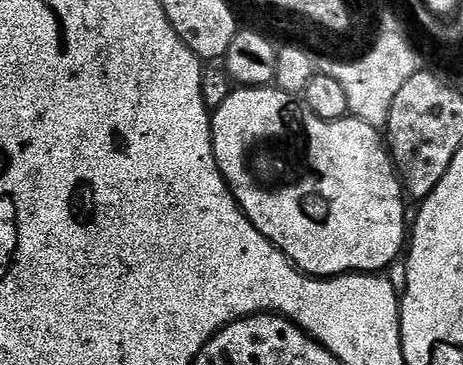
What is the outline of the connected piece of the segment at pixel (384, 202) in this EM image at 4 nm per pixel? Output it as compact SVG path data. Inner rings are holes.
M272 85L269 87L239 87L232 90L225 105L218 107L211 117L211 136L213 137L213 153L217 157L217 165L227 179L227 185L234 193L239 208L249 217L249 221L278 251L284 251L288 259L303 272L321 279L333 279L336 275L352 273L383 273L386 267L400 262L409 243L409 215L403 204L405 192L401 176L395 169L388 144L384 136L376 128L365 121L354 117L346 119L322 119L311 112L311 108L302 102L293 101L293 96Z

